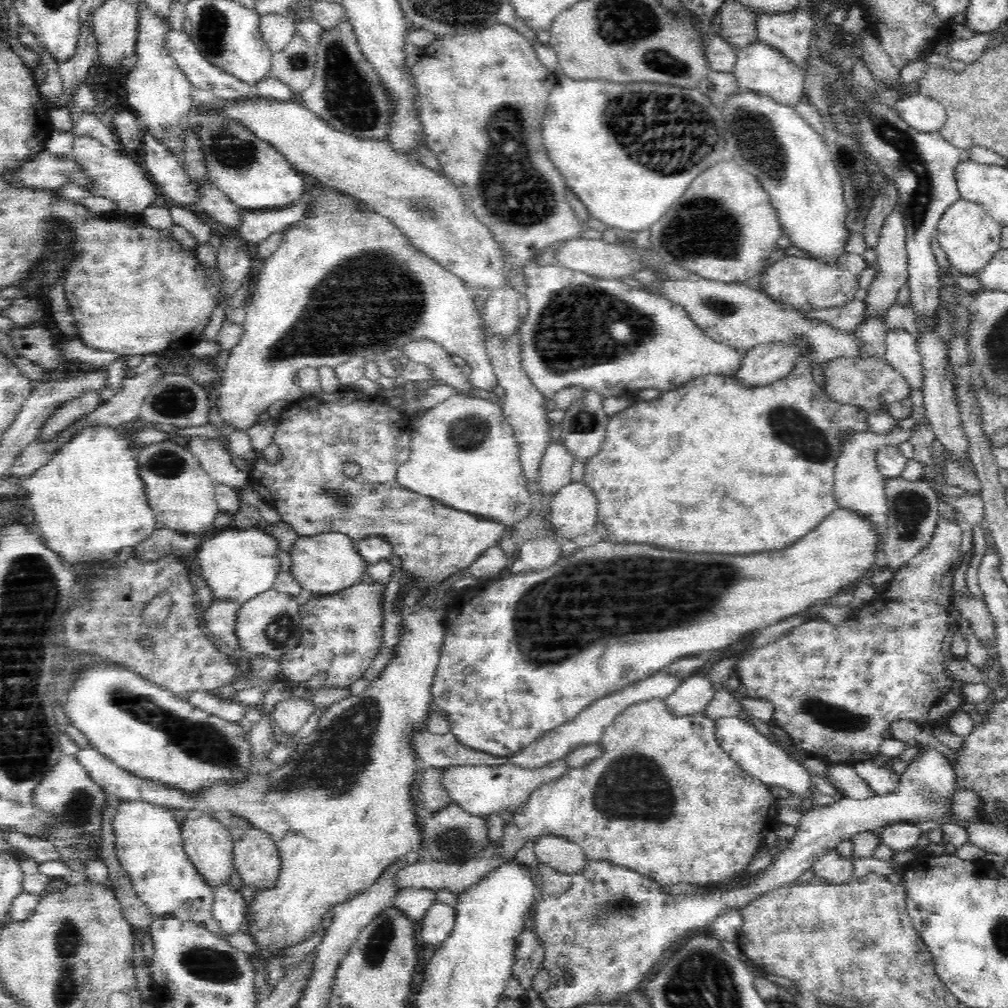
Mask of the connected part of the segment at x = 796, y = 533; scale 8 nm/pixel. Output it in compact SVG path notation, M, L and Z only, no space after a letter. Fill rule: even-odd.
M804 357L784 378L763 385L742 385L742 381L732 375L703 374L682 383L678 388L663 390L656 399L636 402L633 406L609 416L599 449L585 461L582 480L596 497L597 523L608 529L609 536L614 538L616 543L652 542L656 546L672 546L672 550L696 550L716 554L744 555L750 554L752 550L756 550L754 554L763 554L770 550L782 550L786 546L792 546L801 536L812 532L828 514L838 508L834 501L833 478L841 438L836 436L836 428L868 431L865 423L867 412L864 407L840 406L836 402L826 400L822 389L814 382L812 369L810 357Z

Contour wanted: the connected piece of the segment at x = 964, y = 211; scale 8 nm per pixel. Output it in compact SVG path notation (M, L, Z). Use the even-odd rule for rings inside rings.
M964 199L957 200L941 216L936 228L938 245L945 252L949 266L964 276L975 276L990 264L1001 249L1000 239L1003 226L994 220L984 206Z

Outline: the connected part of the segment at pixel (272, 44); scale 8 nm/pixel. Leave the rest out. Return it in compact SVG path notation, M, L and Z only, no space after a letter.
M270 11L261 16L259 22L262 39L271 54L284 51L296 35L297 22L286 14Z

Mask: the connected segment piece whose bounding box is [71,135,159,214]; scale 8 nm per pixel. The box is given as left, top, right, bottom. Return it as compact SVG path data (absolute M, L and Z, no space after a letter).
M90 135L78 136L75 139L71 154L92 179L92 194L103 196L117 202L117 209L122 213L142 213L143 208L158 198L159 188L151 176L134 158L130 158L124 150L112 150L98 142Z

